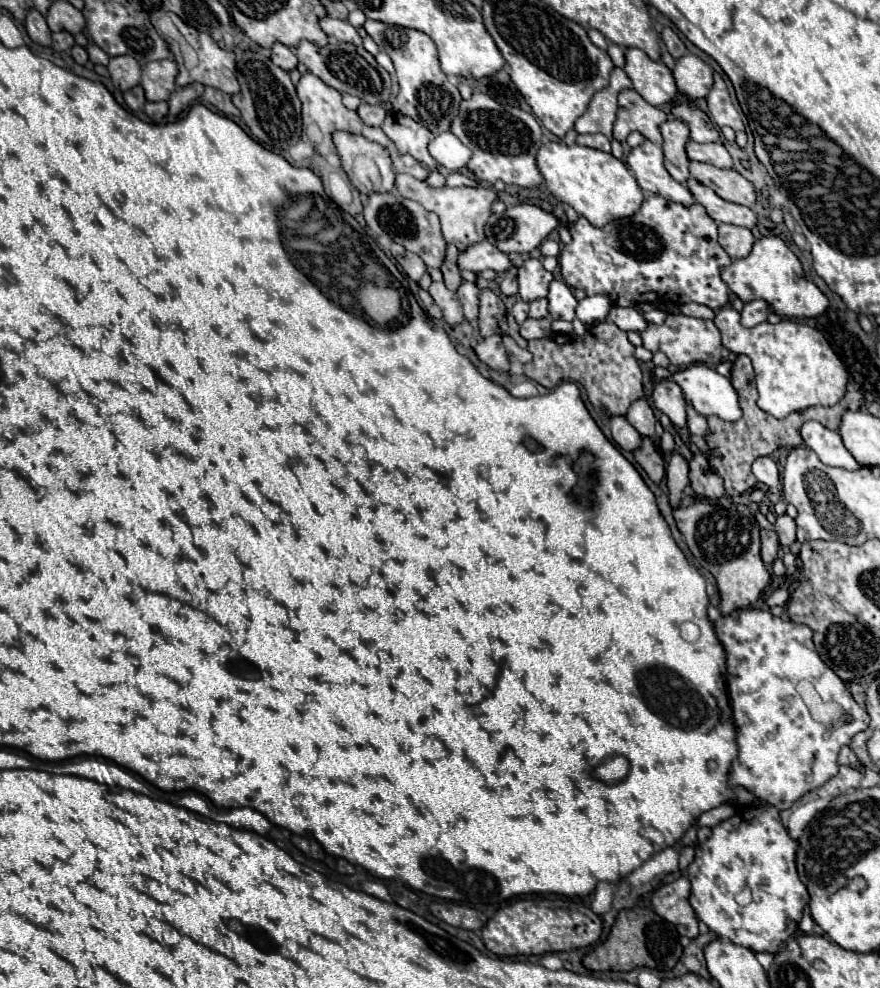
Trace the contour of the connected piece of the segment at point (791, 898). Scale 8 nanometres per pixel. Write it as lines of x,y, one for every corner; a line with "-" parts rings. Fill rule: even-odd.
751,805
743,813
737,813
735,817
715,825
713,835
705,843
695,845
695,859
687,867
687,875
691,881
689,901
699,921
707,923
707,927
719,937
727,937
737,945
753,951
771,951
771,945
789,927
789,923
799,923
803,907
809,901
809,893
797,877
795,851
797,843
789,837
787,829
779,819
779,811
773,805
-
761,877
767,877
769,885
761,885
-
745,889
751,899
747,903
739,903
739,895
745,895

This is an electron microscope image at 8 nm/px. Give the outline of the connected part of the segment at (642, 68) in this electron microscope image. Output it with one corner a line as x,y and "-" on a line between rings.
625,49
623,71
627,73
633,89
653,107
669,103
677,93
671,71
663,63
651,61
641,49

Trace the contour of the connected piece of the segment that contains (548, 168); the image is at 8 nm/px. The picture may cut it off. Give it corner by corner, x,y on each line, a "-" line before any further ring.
547,141
537,153
537,167
545,177
549,191
561,201
571,205
579,215
587,217
593,227
603,227
609,221
631,217
639,211
643,203
643,191
633,175
633,171
611,153

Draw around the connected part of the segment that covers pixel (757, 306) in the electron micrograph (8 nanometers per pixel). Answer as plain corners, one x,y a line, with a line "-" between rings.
749,301
749,303
745,303
745,307
741,311
741,325
755,327
767,319
767,313
769,313
769,309
767,309
765,301

